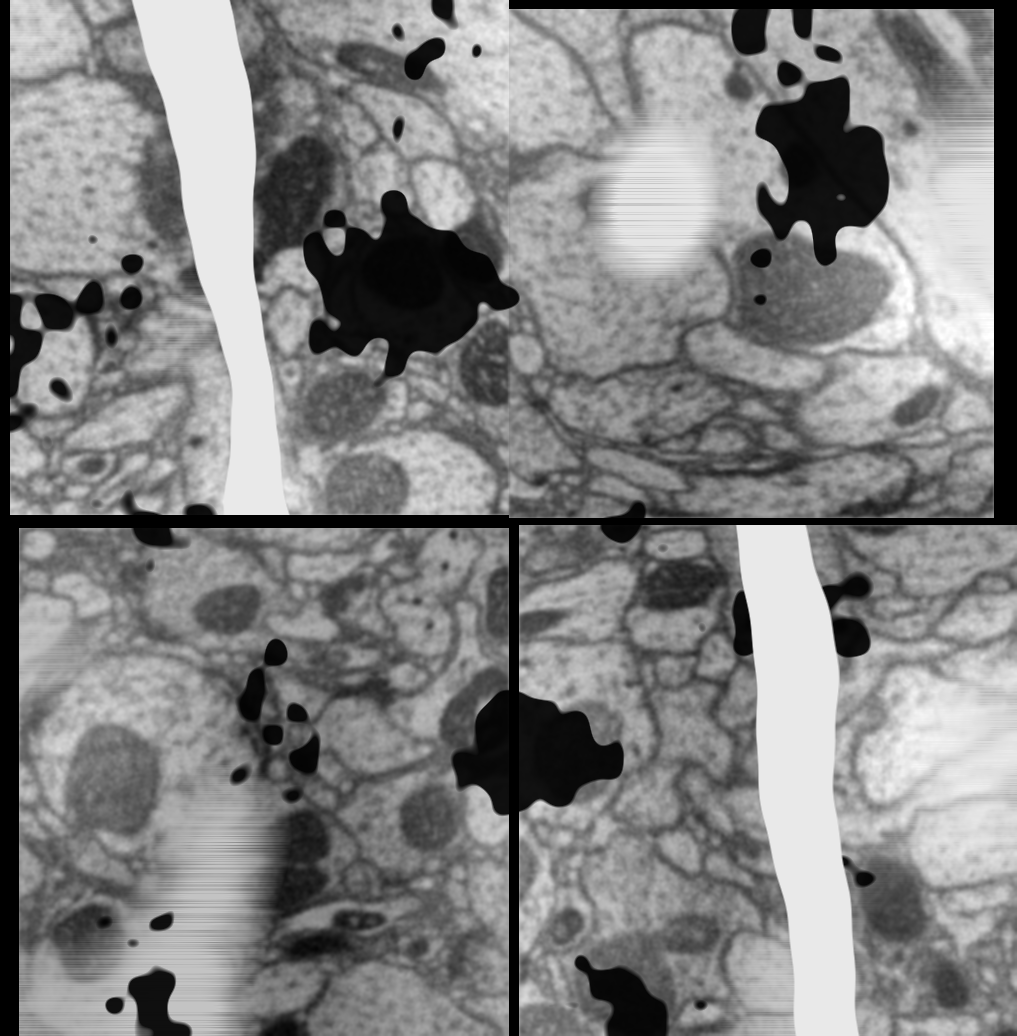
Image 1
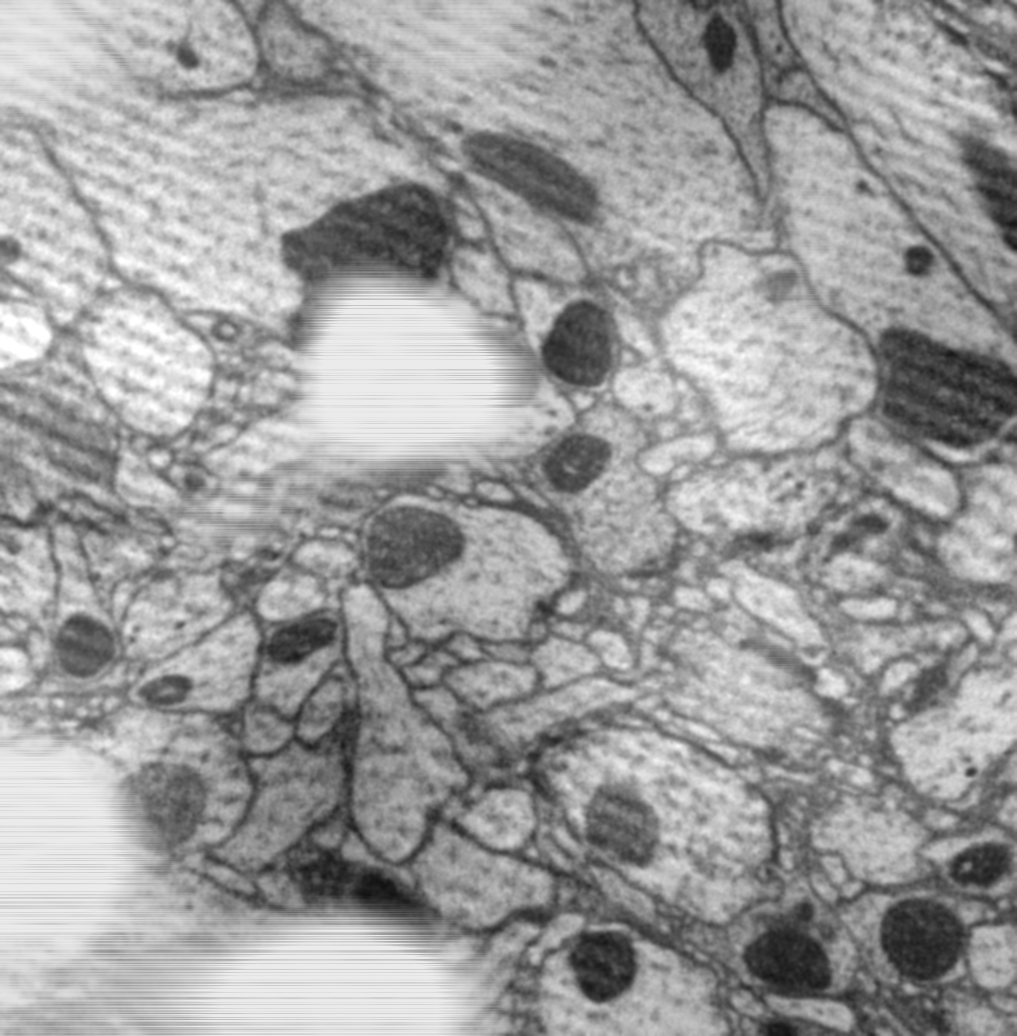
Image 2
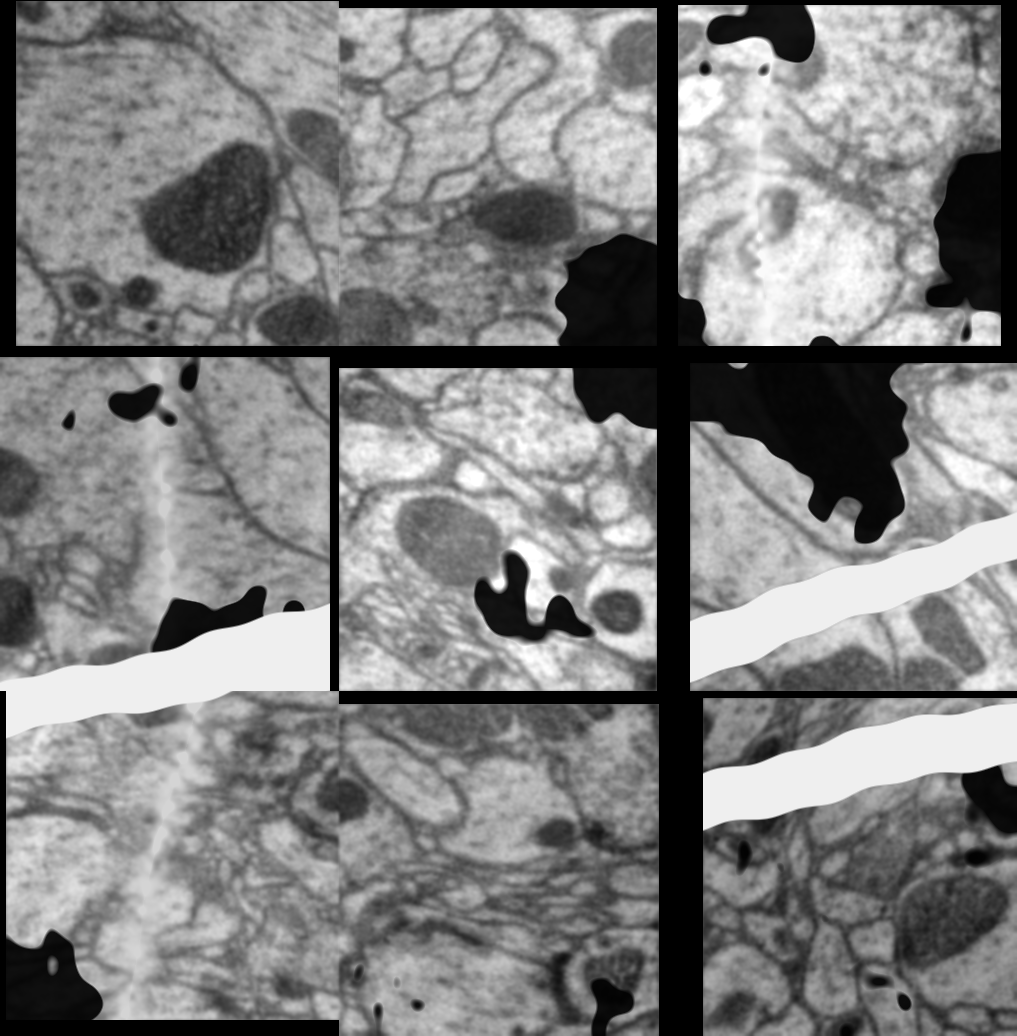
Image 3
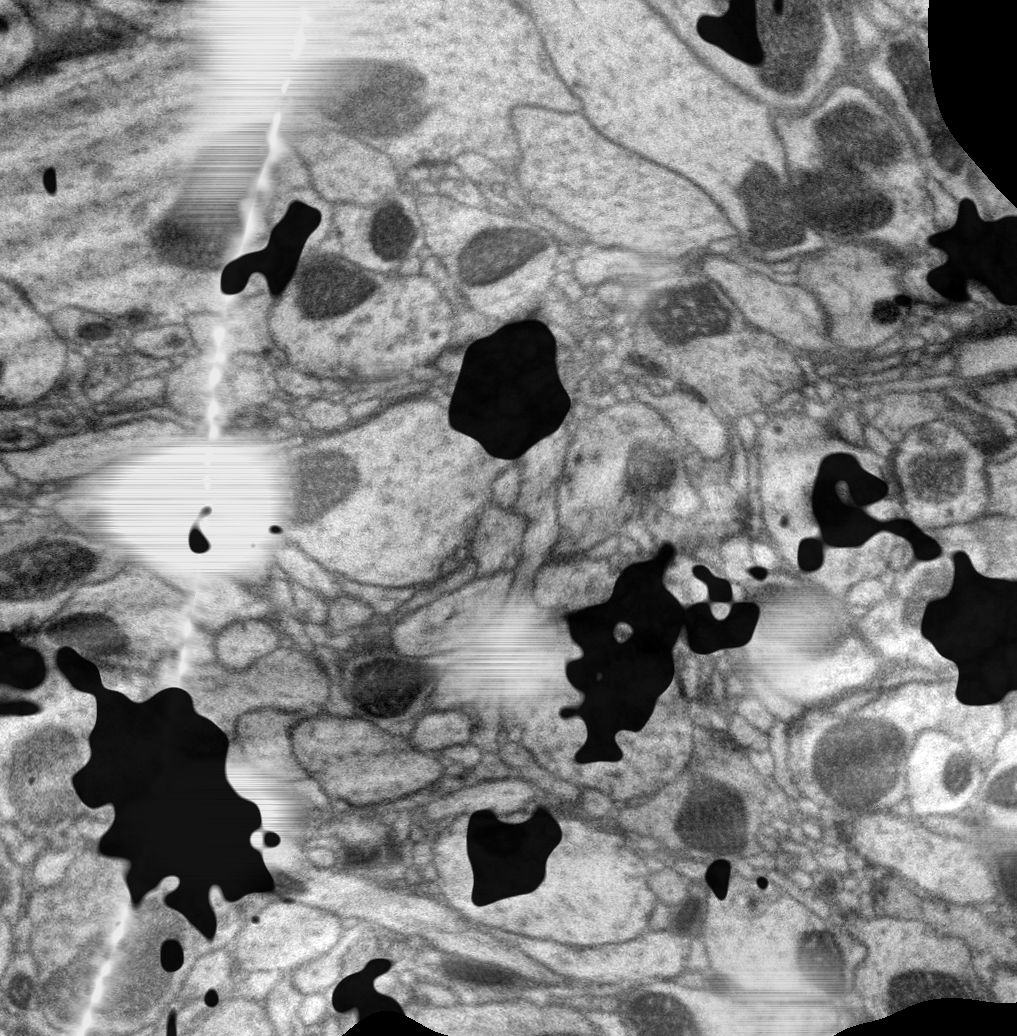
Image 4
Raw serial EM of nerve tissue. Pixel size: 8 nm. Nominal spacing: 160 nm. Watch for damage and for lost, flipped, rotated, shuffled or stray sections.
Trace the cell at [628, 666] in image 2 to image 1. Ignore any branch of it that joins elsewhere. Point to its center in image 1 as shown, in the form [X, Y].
[90, 599]

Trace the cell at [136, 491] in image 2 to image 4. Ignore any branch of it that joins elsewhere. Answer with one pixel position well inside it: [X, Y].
[65, 458]

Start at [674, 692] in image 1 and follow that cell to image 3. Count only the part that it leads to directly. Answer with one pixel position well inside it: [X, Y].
[450, 133]

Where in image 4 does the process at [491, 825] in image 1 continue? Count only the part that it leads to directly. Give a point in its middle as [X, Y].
[941, 778]

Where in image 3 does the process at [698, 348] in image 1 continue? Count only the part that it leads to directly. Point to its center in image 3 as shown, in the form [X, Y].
[412, 784]

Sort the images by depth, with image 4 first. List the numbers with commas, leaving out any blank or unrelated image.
4, 3, 2, 1

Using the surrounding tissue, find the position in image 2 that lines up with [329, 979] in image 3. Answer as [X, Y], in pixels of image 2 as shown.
[827, 739]

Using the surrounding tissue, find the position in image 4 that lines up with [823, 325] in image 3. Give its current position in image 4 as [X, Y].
[591, 934]

